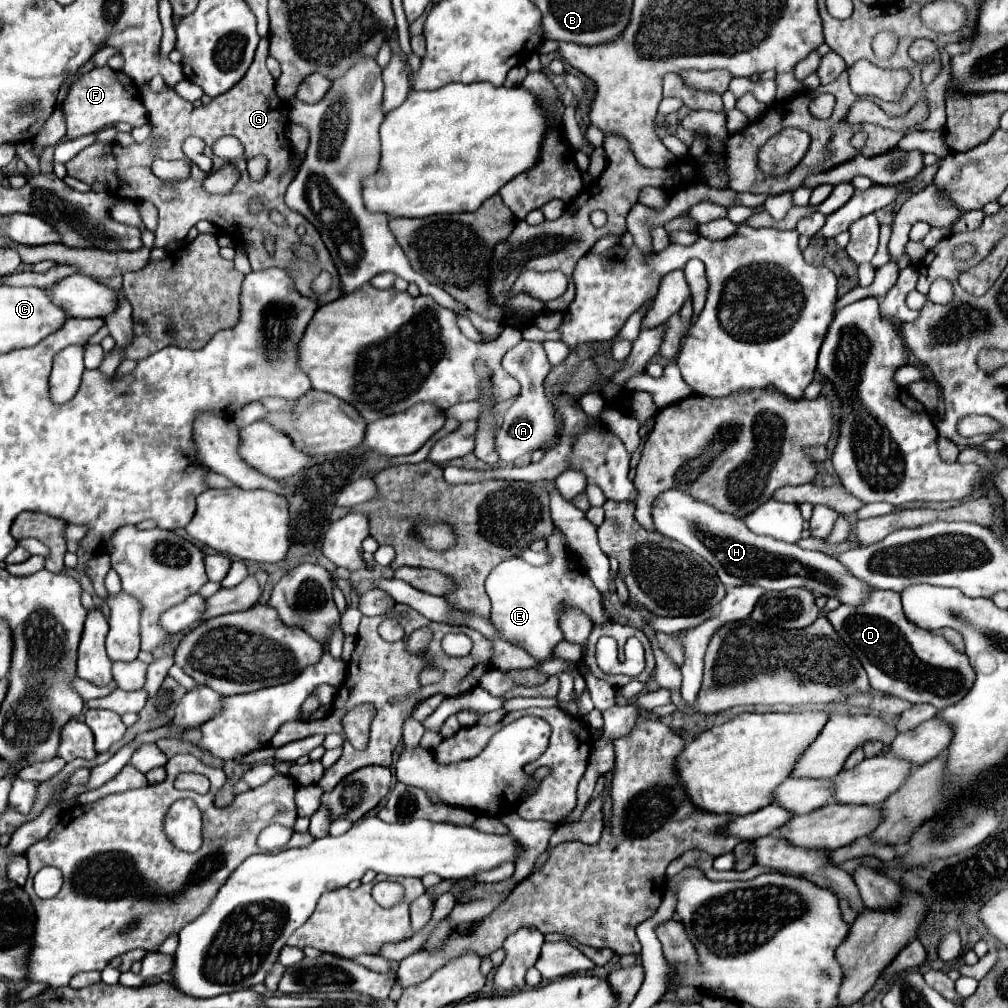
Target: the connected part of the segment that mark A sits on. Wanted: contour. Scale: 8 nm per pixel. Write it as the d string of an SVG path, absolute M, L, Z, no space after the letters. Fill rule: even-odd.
M539 384L539 386L529 386L527 390L521 388L519 396L515 398L515 402L511 404L511 408L505 414L505 420L503 420L501 428L497 430L495 444L497 444L497 452L499 452L501 460L513 462L513 460L517 460L519 456L523 456L527 452L547 448L557 438L559 438L557 410L551 404L551 400L545 396L543 384ZM541 400L543 400L543 404L541 404Z

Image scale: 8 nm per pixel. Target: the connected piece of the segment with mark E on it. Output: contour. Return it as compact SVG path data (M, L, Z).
M559 528L547 538L547 546L553 554L551 562L545 566L531 566L521 556L503 560L495 570L487 576L485 588L491 598L491 620L493 624L509 638L517 640L523 650L539 660L547 660L553 654L553 648L563 640L563 632L559 628L557 608L561 604L575 606L583 610L595 624L607 622L607 614L603 612L601 592L591 584L591 578L579 568L577 572L569 572L567 564L571 560L571 550L567 546L565 536Z

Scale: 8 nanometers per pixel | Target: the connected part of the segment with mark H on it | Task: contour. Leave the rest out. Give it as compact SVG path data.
M679 490L659 494L651 516L657 532L681 542L705 558L717 570L717 576L727 588L753 584L765 590L787 590L801 586L821 596L837 596L843 604L853 606L861 604L871 592L867 584L851 576L835 558L823 552L803 550L797 544L771 540L771 536L759 536L751 532L741 518L727 516L727 512L719 512L711 504L703 504Z

